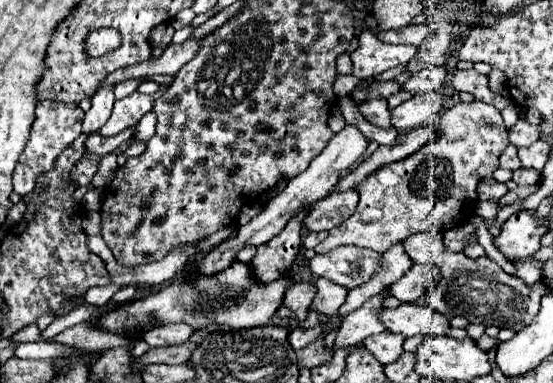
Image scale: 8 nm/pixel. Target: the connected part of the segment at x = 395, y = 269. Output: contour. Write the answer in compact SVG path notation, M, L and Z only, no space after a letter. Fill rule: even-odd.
M402 242L394 244L392 250L386 250L382 254L382 262L380 262L380 268L378 272L368 280L368 284L364 284L362 288L358 286L356 290L352 290L348 294L348 302L338 310L338 316L340 320L348 314L352 314L354 310L358 310L366 300L370 300L372 296L380 294L382 290L386 290L390 284L394 284L404 272L407 272L413 265L412 260L402 248Z

